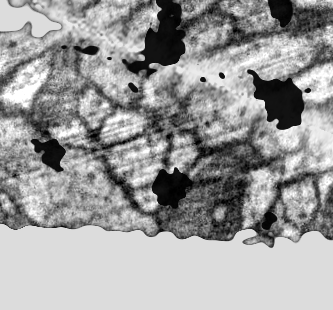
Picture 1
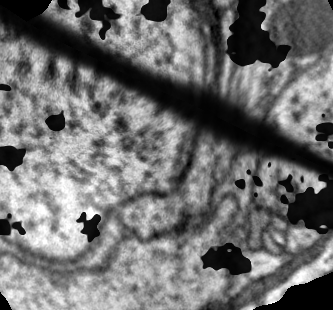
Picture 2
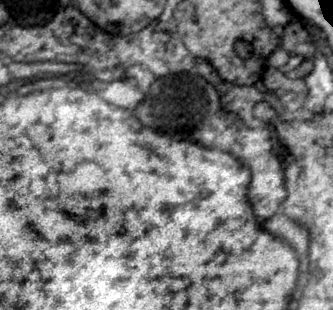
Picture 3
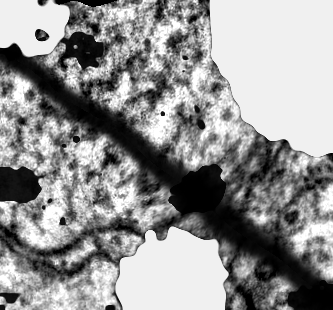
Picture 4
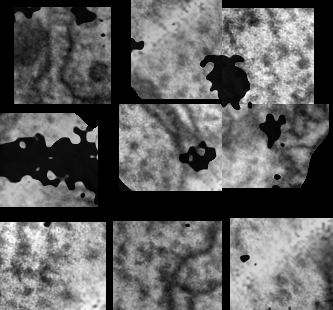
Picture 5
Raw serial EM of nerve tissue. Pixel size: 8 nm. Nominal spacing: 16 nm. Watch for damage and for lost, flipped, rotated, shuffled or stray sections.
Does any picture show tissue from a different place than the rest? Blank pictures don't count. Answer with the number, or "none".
1

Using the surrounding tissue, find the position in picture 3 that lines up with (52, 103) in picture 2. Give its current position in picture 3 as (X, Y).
(143, 277)

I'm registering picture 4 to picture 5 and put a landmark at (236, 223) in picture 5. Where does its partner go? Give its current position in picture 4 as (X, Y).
(176, 145)

